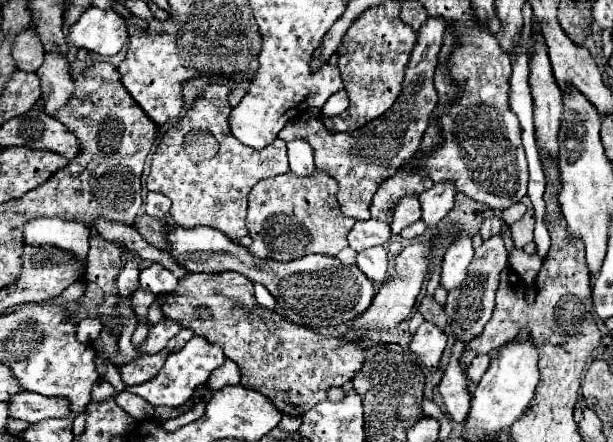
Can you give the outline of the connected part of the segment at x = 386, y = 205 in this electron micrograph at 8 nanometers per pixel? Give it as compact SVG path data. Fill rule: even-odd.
M402 168L395 176L387 178L385 184L381 184L375 192L370 208L371 218L389 224L391 214L401 198L419 196L423 190L427 190L433 185L433 180L423 172Z

